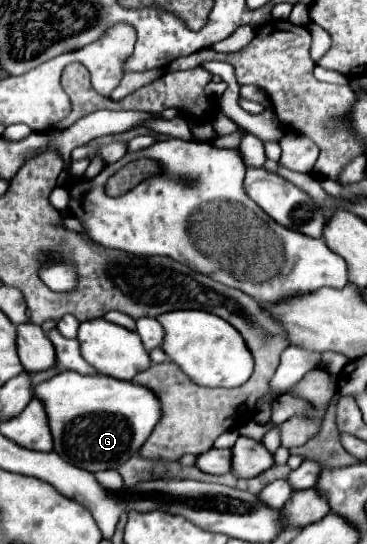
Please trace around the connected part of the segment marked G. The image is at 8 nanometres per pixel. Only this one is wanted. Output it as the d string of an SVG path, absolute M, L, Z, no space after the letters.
M59 372L55 378L35 386L35 398L39 398L45 404L45 410L49 416L49 428L55 444L53 450L69 464L75 464L77 468L83 468L89 472L117 468L123 462L127 462L131 456L135 456L163 416L161 400L151 388L117 380L111 376L103 376L103 374L83 376L79 372Z

